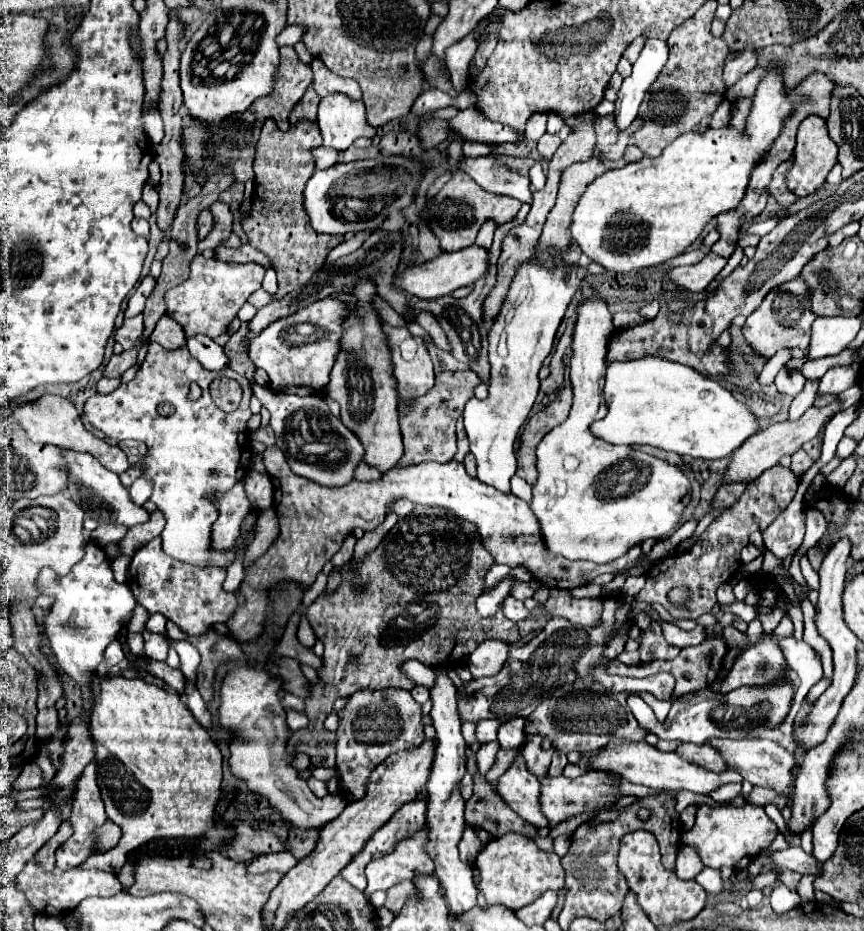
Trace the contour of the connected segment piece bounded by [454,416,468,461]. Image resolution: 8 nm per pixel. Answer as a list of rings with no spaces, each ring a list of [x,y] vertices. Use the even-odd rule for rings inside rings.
[[[462,416],[458,419],[458,423],[456,423],[456,435],[458,435],[458,453],[454,455],[454,459],[462,461],[464,455],[468,453],[468,441],[466,441],[466,431],[464,431]]]

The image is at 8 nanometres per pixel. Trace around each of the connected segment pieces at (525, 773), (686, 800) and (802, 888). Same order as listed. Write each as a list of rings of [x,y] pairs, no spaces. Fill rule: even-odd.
[[[518,751],[514,765],[510,765],[496,783],[498,795],[514,809],[522,819],[536,827],[546,827],[546,817],[540,811],[540,783],[534,773],[528,771],[524,755]]]
[[[679,790],[676,796],[676,811],[681,813],[691,804],[707,804],[709,806],[720,806],[723,803],[714,801],[709,795],[698,795],[686,790]]]
[[[810,875],[810,877],[802,877],[797,885],[797,892],[800,895],[801,902],[807,903],[815,900],[813,882],[815,880],[815,875]]]

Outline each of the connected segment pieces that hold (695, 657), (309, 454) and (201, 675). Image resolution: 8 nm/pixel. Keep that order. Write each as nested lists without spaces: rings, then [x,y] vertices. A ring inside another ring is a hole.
[[[706,637],[700,645],[684,647],[680,651],[680,655],[676,659],[672,659],[672,661],[652,661],[652,663],[644,663],[644,665],[624,665],[624,663],[618,663],[618,659],[614,659],[614,673],[628,673],[628,677],[640,677],[640,673],[642,673],[642,677],[646,677],[646,675],[652,675],[652,673],[668,671],[668,673],[672,673],[676,677],[674,697],[682,697],[686,693],[710,687],[718,679],[718,673],[722,671],[722,663],[724,663],[726,653],[728,653],[728,647],[726,647],[724,639]],[[714,659],[716,659],[716,665],[714,665]]]
[[[257,383],[252,384],[253,394],[262,401],[262,405],[270,411],[270,427],[276,433],[276,447],[284,453],[290,469],[324,487],[340,487],[354,481],[354,471],[358,463],[362,463],[364,447],[360,439],[342,425],[338,417],[334,417],[318,395],[300,397],[264,391]],[[334,445],[334,447],[324,447]]]
[[[168,620],[166,623],[166,633],[170,639],[174,641],[188,641],[192,643],[202,661],[198,665],[198,689],[200,695],[204,697],[204,701],[212,699],[212,681],[214,681],[214,671],[216,671],[216,663],[218,661],[226,661],[232,657],[242,657],[242,651],[238,647],[236,641],[230,641],[228,637],[218,633],[218,627],[208,629],[202,635],[186,635],[178,625]]]

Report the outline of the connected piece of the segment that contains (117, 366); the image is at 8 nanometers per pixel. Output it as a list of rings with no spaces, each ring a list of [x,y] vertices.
[[[136,345],[136,347],[132,347],[132,349],[128,349],[128,351],[122,351],[122,353],[118,353],[118,355],[114,353],[114,355],[110,357],[110,361],[108,361],[108,365],[106,365],[104,373],[108,373],[110,377],[122,375],[128,367],[136,365],[136,359],[138,359],[138,349],[140,349],[140,345]]]

